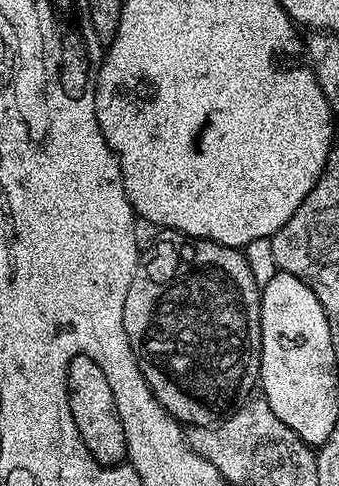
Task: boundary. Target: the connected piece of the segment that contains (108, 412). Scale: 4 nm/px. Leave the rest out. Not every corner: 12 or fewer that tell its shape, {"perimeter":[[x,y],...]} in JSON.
{"perimeter":[[101,364],[67,369],[69,412],[103,466],[127,456],[125,428]]}

